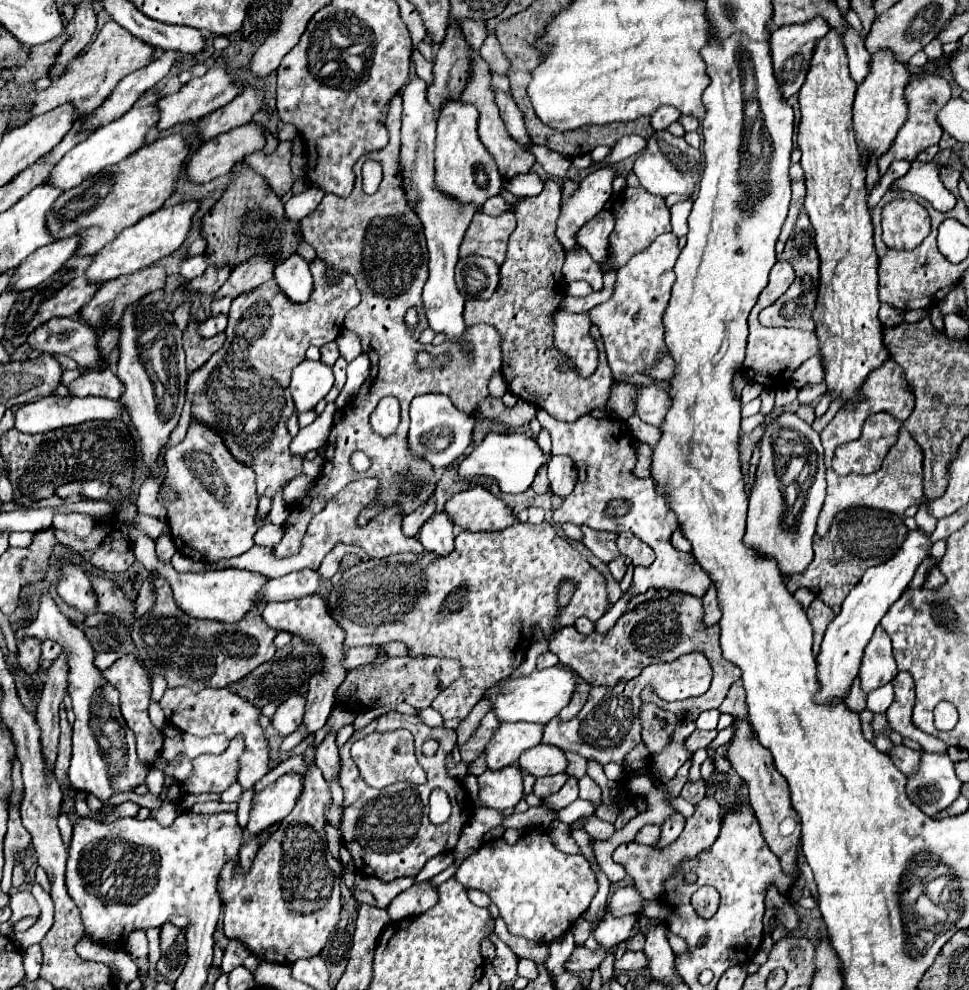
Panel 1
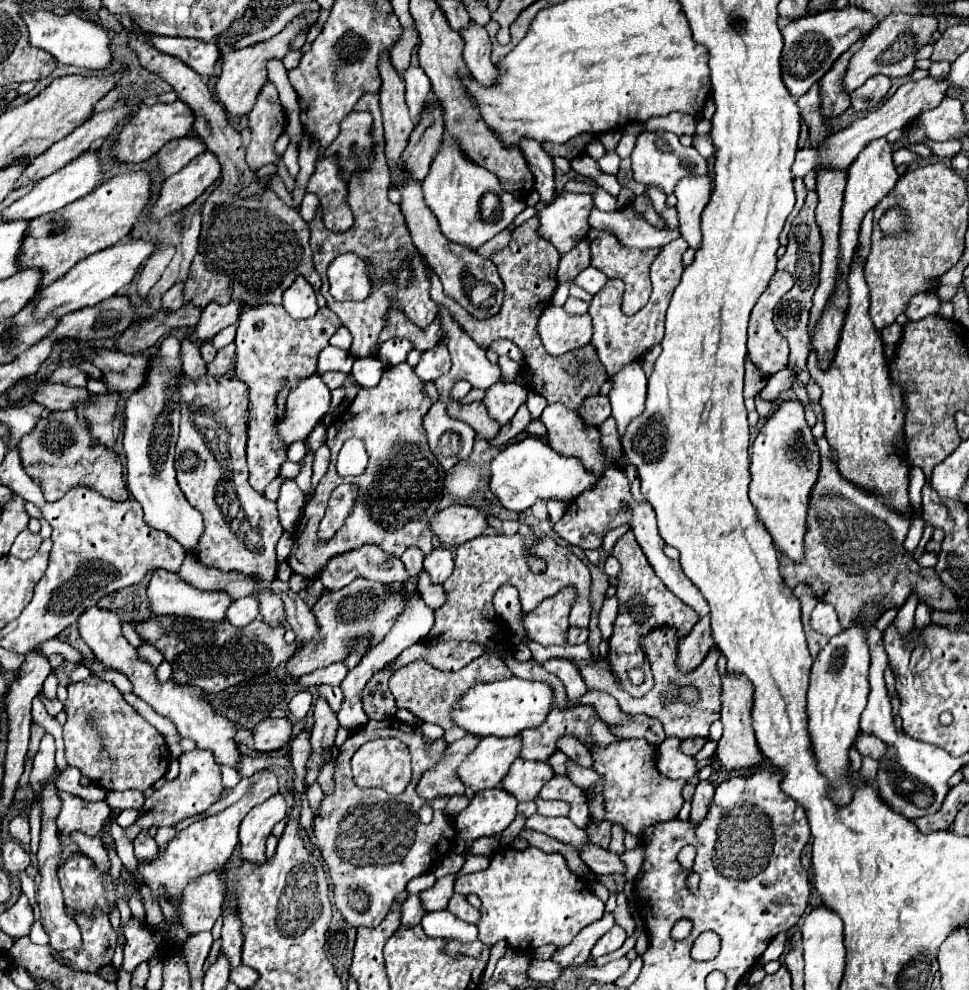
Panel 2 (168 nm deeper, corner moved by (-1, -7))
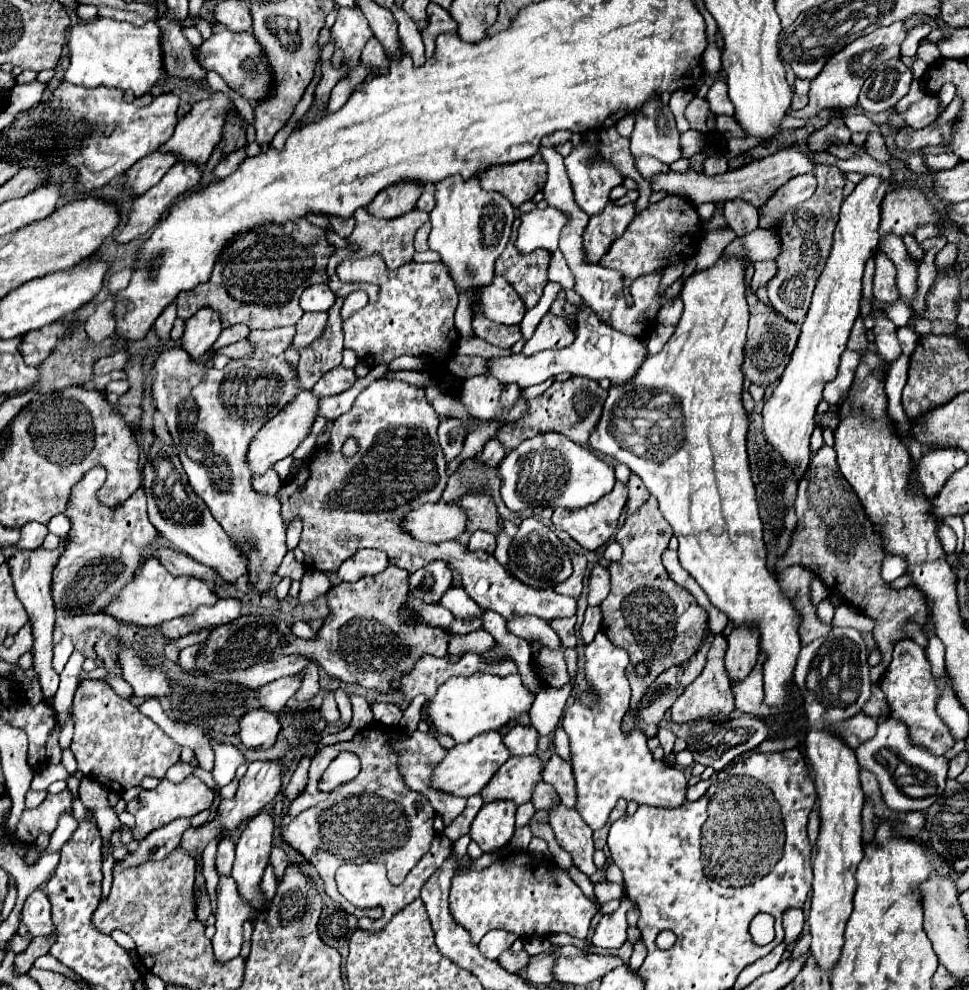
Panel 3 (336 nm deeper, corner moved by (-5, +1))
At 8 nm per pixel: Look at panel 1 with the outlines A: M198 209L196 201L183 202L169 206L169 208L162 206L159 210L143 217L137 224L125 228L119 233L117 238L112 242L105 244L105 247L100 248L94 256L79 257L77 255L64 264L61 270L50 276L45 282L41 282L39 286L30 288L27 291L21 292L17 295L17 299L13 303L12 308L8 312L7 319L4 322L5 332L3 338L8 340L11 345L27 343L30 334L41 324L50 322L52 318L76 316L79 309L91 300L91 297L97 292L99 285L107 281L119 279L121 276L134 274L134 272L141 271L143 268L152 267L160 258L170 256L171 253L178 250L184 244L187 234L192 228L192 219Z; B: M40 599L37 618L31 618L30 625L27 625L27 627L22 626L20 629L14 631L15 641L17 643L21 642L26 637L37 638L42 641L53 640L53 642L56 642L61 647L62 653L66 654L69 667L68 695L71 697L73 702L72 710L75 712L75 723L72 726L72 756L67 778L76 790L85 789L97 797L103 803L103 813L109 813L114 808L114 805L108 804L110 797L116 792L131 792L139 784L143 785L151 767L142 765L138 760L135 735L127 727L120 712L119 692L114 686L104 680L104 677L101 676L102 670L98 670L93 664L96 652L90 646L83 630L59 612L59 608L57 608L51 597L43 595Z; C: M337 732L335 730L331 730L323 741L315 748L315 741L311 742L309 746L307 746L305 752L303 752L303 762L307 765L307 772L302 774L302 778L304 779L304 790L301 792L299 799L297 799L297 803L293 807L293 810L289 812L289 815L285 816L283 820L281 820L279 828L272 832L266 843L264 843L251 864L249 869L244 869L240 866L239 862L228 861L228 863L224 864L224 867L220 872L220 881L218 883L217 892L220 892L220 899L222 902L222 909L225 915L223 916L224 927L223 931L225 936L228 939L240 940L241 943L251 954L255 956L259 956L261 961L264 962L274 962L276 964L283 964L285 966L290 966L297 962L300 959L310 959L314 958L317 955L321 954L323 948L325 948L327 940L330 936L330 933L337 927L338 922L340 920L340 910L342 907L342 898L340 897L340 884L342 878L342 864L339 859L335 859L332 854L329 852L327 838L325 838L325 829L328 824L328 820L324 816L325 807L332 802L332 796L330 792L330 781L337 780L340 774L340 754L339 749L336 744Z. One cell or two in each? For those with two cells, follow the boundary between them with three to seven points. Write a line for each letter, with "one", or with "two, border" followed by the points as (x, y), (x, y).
A: two, border (92, 257), (86, 268), (85, 277), (91, 283), (99, 284)
B: one
C: two, border (316, 749), (315, 765), (329, 783)

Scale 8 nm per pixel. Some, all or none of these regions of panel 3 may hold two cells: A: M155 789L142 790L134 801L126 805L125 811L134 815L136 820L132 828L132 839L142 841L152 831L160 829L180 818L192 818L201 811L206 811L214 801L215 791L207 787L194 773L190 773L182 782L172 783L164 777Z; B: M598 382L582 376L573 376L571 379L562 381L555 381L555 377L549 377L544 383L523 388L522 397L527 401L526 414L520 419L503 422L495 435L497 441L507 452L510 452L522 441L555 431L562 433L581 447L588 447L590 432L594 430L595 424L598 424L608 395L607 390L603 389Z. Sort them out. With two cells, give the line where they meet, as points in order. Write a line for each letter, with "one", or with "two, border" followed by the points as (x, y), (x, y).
A: one
B: two, border (554, 380), (540, 394), (527, 402)

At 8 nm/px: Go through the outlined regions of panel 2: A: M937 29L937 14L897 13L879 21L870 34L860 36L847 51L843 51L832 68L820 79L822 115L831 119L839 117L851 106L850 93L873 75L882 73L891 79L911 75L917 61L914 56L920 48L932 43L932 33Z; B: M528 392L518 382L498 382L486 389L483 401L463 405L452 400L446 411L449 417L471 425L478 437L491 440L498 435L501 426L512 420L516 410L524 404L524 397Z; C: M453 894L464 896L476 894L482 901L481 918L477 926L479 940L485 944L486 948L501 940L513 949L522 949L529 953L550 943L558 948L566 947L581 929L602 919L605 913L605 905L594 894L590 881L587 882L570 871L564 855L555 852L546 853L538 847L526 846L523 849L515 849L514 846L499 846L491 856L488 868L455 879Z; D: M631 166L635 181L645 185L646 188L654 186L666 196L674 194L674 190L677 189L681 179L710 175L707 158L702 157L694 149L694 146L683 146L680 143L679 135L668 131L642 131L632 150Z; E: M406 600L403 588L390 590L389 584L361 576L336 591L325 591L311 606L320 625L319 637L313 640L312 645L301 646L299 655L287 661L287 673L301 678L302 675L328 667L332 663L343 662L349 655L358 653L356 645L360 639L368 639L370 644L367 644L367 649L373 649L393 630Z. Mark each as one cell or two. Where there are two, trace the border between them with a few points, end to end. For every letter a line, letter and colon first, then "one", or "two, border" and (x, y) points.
A: two, border (865, 35), (861, 46), (849, 59), (847, 69), (843, 75), (842, 85), (849, 94)
B: two, border (483, 401), (487, 412), (500, 426)
C: one
D: one
E: one

